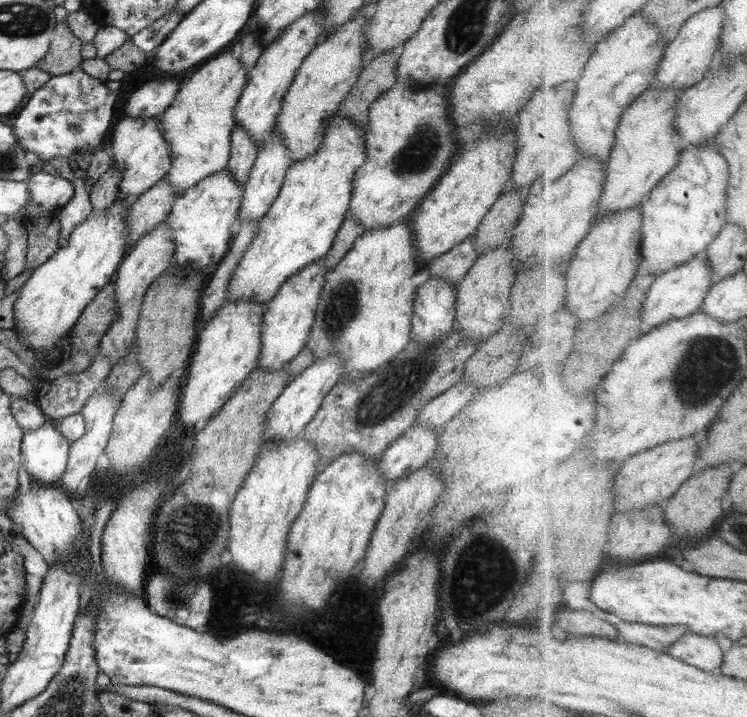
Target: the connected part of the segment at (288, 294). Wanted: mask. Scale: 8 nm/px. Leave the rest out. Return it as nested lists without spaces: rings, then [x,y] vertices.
[[[326,256],[306,265],[293,277],[287,278],[276,294],[265,306],[262,315],[260,336],[260,361],[256,370],[280,370],[296,358],[306,347],[310,329],[329,268],[325,265]]]

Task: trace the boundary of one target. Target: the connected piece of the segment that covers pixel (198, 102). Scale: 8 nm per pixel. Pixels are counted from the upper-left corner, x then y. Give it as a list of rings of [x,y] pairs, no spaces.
[[[230,49],[224,50],[198,66],[190,78],[182,79],[175,99],[157,118],[158,128],[163,131],[164,138],[169,142],[173,154],[170,170],[164,179],[173,186],[173,191],[177,196],[191,186],[196,186],[206,177],[227,167],[231,153],[231,132],[235,128],[234,111],[246,85],[247,70],[240,63],[239,58],[234,57]]]

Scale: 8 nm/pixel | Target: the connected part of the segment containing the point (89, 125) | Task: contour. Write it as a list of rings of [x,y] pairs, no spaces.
[[[81,67],[68,74],[54,76],[30,96],[26,106],[12,122],[18,144],[26,152],[35,152],[42,162],[61,156],[75,164],[74,152],[86,150],[93,153],[98,143],[111,136],[119,116],[118,93],[106,87],[106,82],[93,78]]]

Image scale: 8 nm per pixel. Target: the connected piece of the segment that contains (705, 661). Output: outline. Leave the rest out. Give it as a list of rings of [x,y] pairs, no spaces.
[[[688,632],[680,640],[669,648],[676,658],[682,659],[694,666],[702,667],[702,670],[721,670],[725,664],[726,653],[718,640],[711,636]]]

